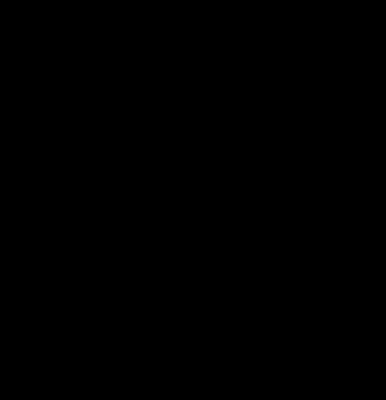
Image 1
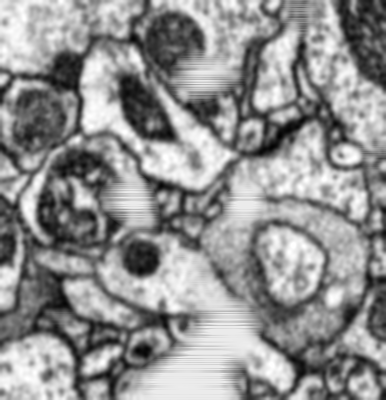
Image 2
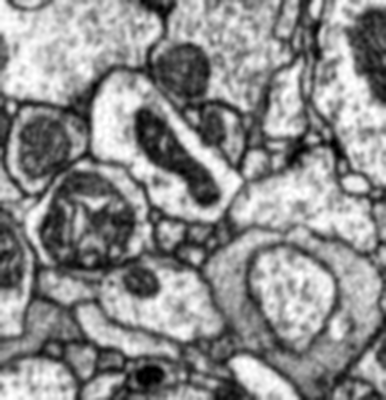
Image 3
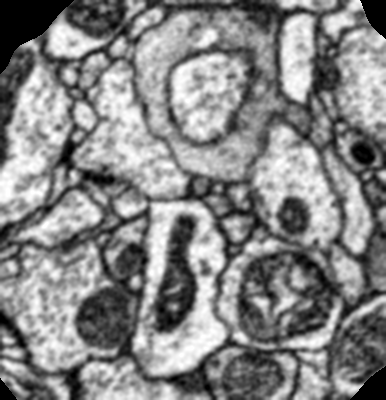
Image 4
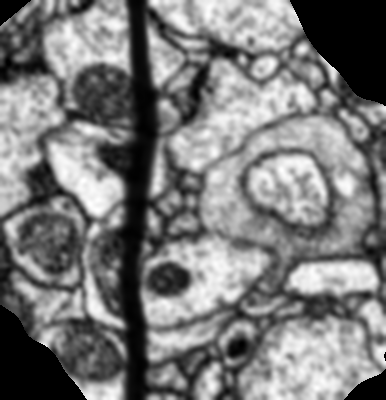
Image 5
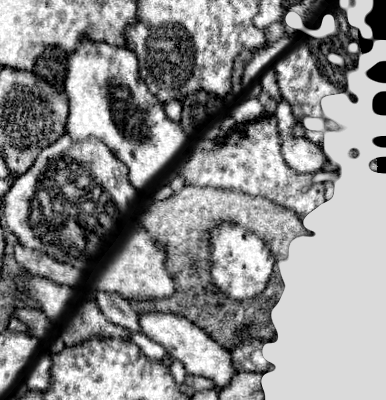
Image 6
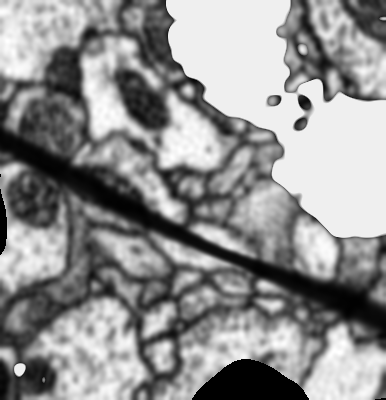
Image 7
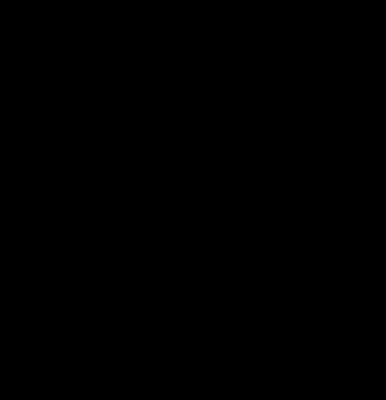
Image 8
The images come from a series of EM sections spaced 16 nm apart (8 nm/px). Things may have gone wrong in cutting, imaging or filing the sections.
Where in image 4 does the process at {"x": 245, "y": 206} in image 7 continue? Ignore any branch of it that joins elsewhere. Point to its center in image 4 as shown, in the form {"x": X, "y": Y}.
{"x": 183, "y": 32}

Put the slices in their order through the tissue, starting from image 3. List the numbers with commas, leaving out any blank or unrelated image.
3, 4, 5, 2, 6, 7

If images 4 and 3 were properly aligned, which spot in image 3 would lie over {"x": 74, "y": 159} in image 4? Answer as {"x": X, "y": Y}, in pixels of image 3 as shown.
{"x": 327, "y": 149}

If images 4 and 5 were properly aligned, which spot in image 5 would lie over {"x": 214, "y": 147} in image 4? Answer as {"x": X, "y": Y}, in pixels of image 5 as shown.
{"x": 237, "y": 197}

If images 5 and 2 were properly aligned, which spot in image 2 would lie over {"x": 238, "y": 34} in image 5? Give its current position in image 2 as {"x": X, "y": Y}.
{"x": 348, "y": 114}

